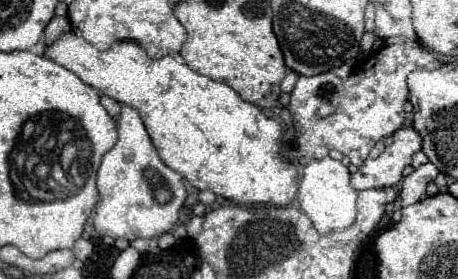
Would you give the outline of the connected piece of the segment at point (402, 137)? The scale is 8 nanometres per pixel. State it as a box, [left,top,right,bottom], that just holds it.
[352,127,422,189]

